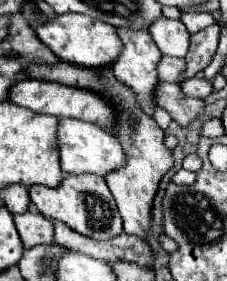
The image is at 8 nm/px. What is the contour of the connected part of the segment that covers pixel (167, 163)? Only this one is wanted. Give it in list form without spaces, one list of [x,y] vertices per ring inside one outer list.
[[[60,61],[56,67],[48,67],[48,65],[32,65],[30,67],[30,75],[32,79],[46,79],[46,81],[58,81],[64,85],[72,85],[72,87],[84,87],[90,89],[94,93],[104,95],[118,111],[118,123],[114,129],[114,135],[118,137],[118,141],[122,143],[124,151],[126,151],[126,167],[122,167],[120,171],[114,171],[106,177],[106,183],[118,203],[120,215],[124,219],[124,231],[128,235],[136,235],[140,239],[148,239],[148,229],[152,225],[152,203],[154,203],[154,195],[158,191],[158,183],[160,179],[172,169],[174,165],[174,155],[172,151],[164,145],[164,131],[156,125],[156,121],[152,117],[148,117],[140,107],[138,101],[134,97],[134,93],[124,87],[122,83],[116,81],[116,77],[112,75],[110,67],[102,67],[102,69],[84,69],[84,67],[76,67],[70,63]]]

